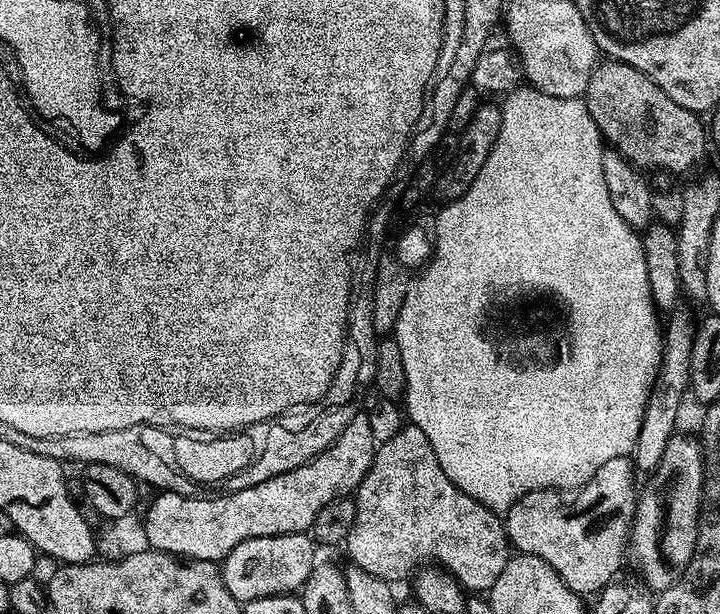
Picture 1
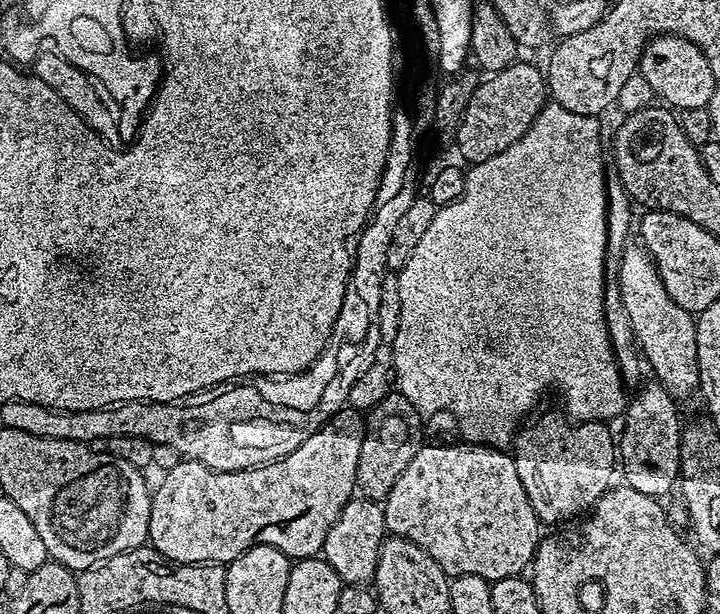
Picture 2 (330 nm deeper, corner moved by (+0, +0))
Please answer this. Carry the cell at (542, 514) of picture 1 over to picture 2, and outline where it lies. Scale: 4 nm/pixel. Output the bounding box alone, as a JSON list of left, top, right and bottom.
[510,416,618,526]

